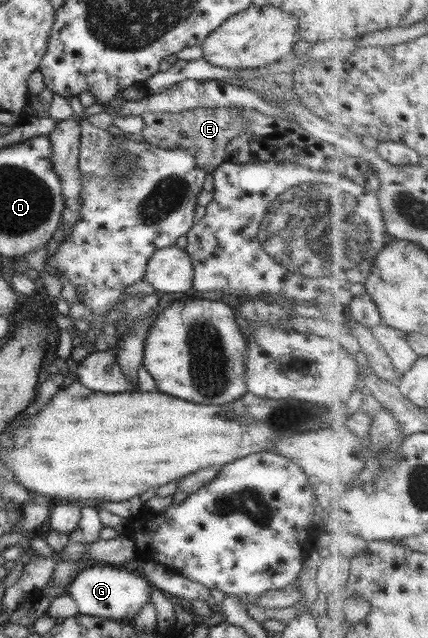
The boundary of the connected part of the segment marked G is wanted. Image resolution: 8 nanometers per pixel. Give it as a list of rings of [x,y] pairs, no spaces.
[[[90,566],[75,574],[67,591],[78,607],[78,613],[91,617],[112,620],[132,620],[135,614],[148,601],[151,585],[145,578],[133,575],[130,568],[118,566]]]

